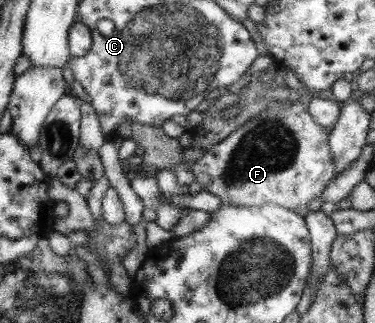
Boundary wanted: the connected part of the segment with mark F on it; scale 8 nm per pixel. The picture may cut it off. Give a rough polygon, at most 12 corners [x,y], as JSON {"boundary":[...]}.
{"boundary":[[272,102],[195,160],[221,205],[304,218],[335,168],[327,130]]}

